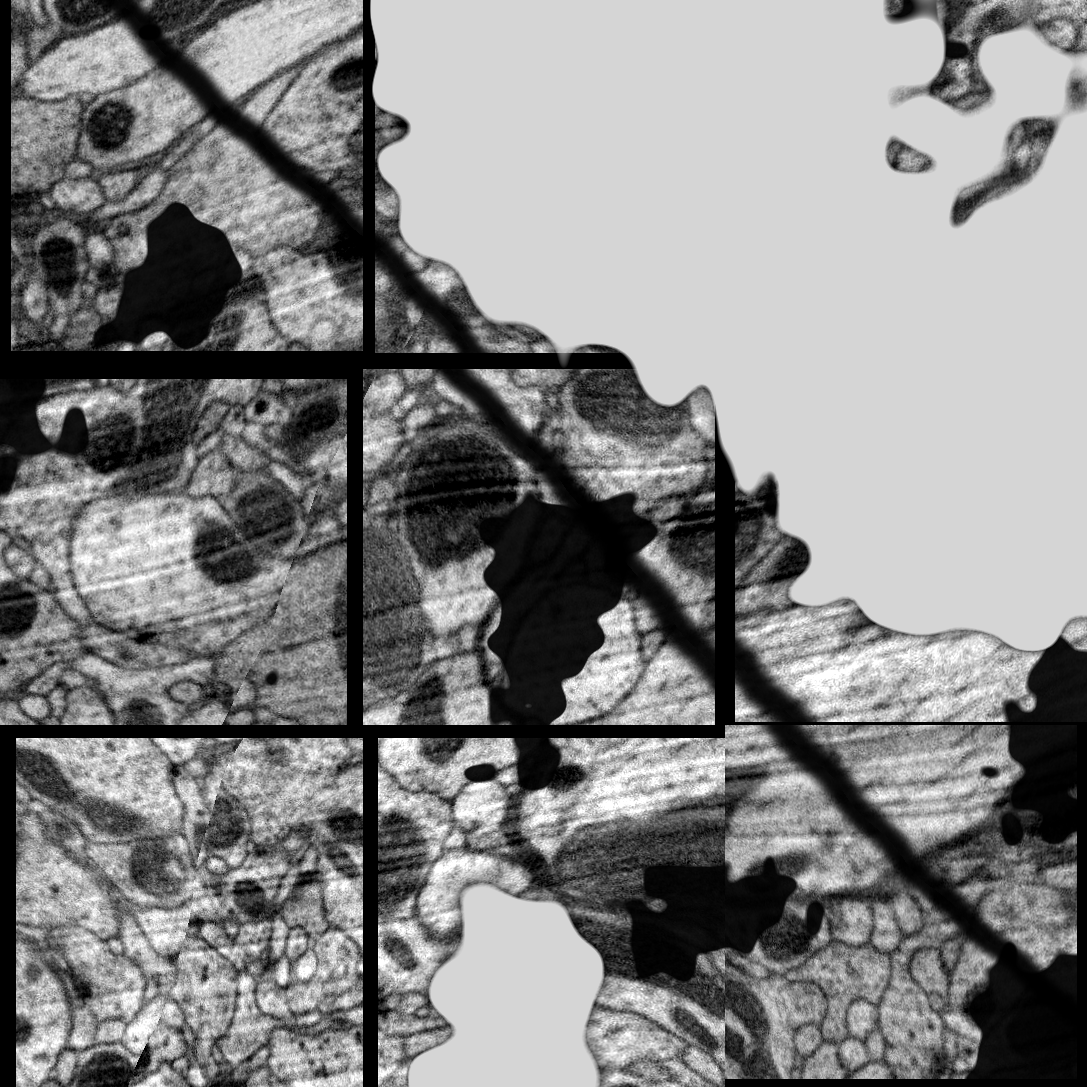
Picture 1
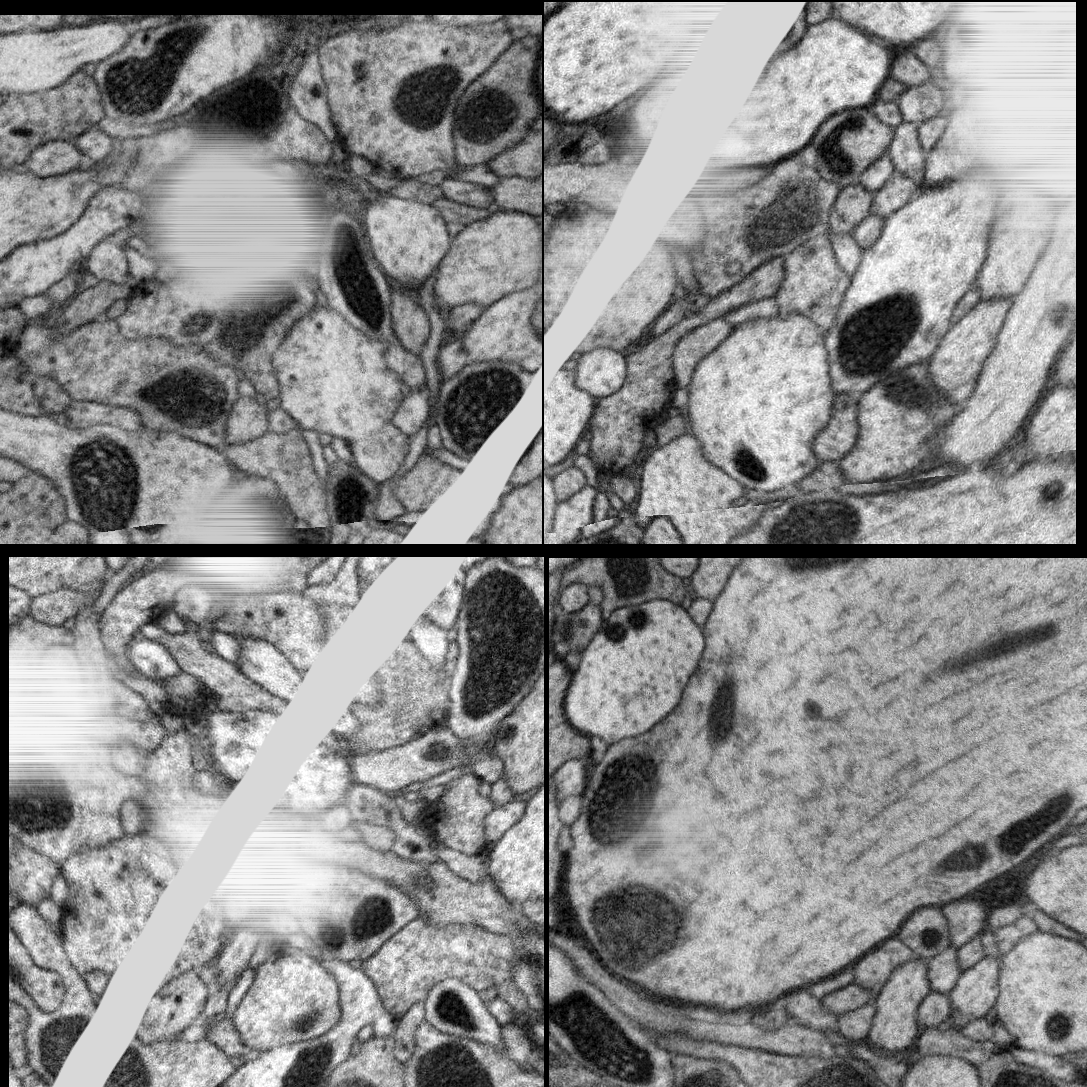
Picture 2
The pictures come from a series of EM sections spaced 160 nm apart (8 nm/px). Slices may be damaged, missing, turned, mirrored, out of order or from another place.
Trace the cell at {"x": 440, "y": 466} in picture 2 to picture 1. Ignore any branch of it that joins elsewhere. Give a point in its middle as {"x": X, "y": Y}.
{"x": 369, "y": 446}

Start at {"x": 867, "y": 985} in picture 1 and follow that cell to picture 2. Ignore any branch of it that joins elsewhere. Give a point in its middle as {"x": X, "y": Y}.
{"x": 872, "y": 971}

